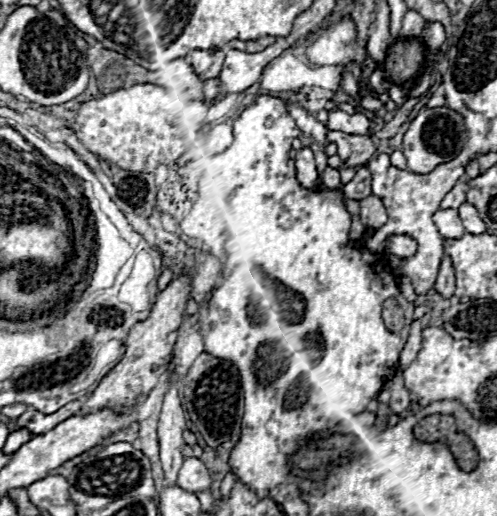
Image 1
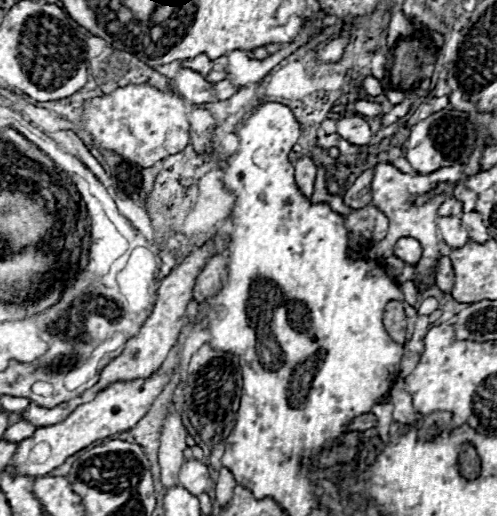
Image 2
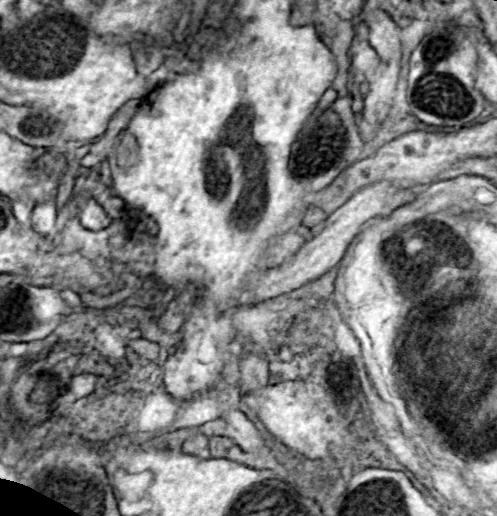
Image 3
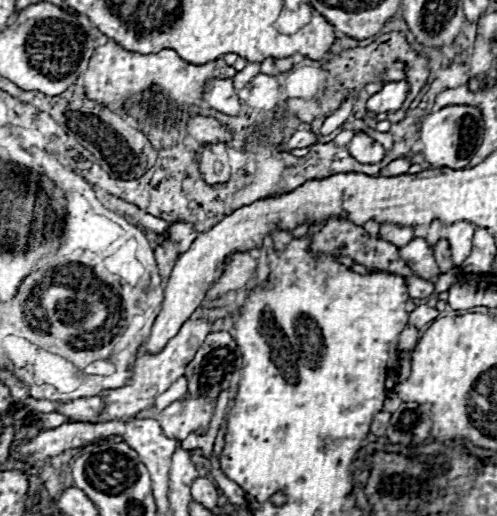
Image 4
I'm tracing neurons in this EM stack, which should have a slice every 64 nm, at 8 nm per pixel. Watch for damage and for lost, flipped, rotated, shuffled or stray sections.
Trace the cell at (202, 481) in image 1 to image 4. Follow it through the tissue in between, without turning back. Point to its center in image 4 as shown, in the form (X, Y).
(202, 490)

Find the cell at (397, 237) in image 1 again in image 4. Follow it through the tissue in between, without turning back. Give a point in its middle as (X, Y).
(423, 264)

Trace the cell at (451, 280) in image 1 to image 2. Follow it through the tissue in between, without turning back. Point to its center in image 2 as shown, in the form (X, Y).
(445, 275)

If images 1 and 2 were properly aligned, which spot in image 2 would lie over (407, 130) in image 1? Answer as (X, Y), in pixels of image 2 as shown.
(409, 134)

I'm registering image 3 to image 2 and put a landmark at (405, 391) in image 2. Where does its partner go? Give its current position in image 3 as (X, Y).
(139, 84)

